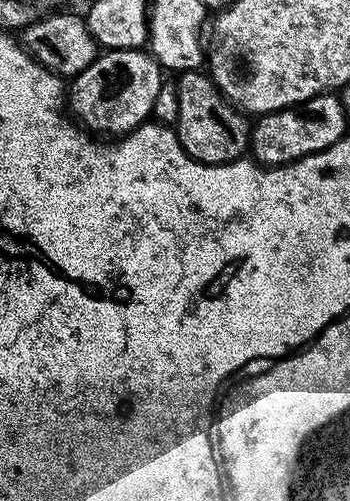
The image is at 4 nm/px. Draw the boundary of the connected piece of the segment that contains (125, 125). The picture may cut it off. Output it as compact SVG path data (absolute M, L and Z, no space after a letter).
M108 49L97 54L96 60L81 75L71 80L70 111L72 103L71 114L89 132L105 131L112 135L108 137L123 137L151 116L158 89L165 81L160 64L147 50Z

